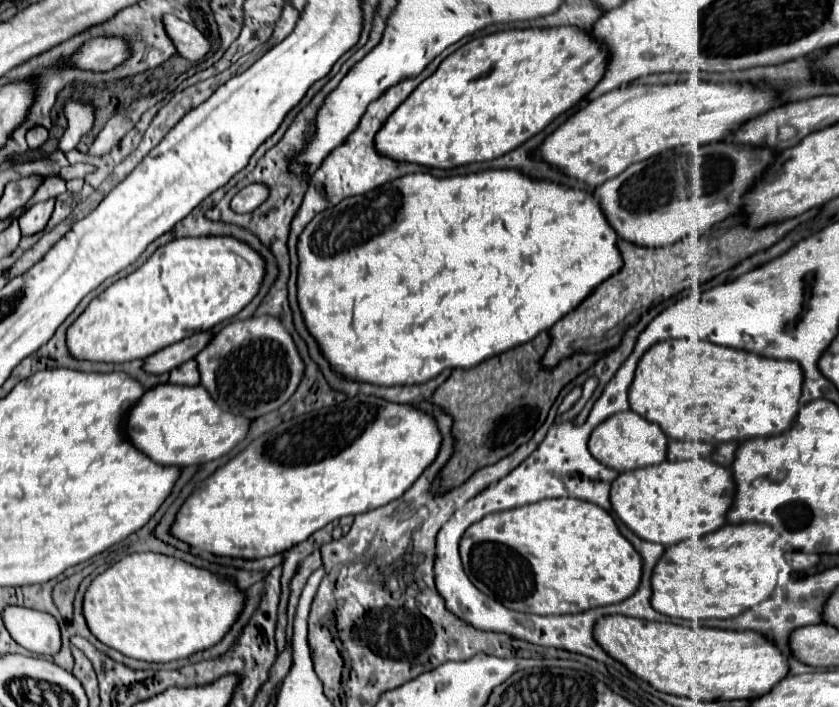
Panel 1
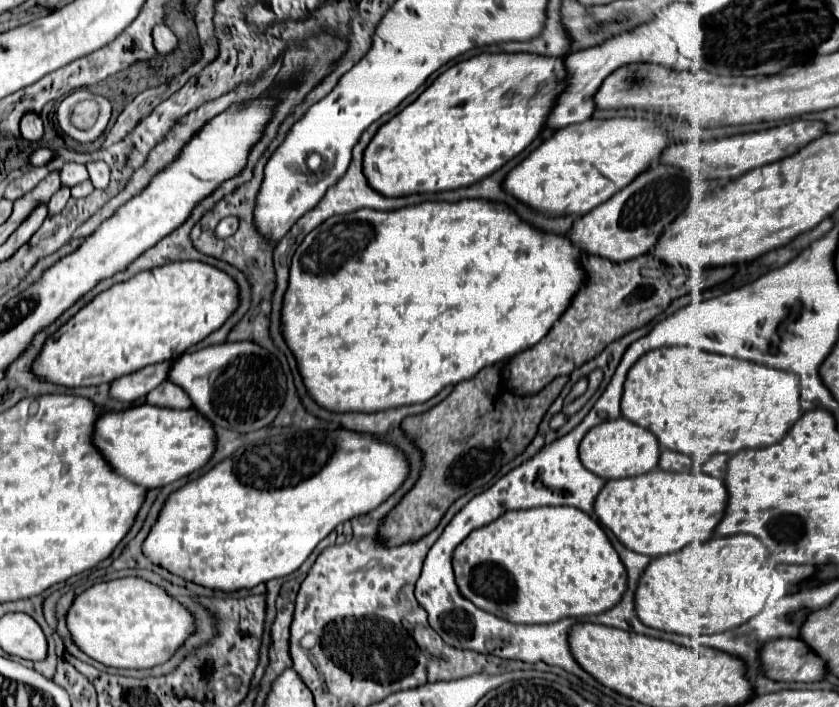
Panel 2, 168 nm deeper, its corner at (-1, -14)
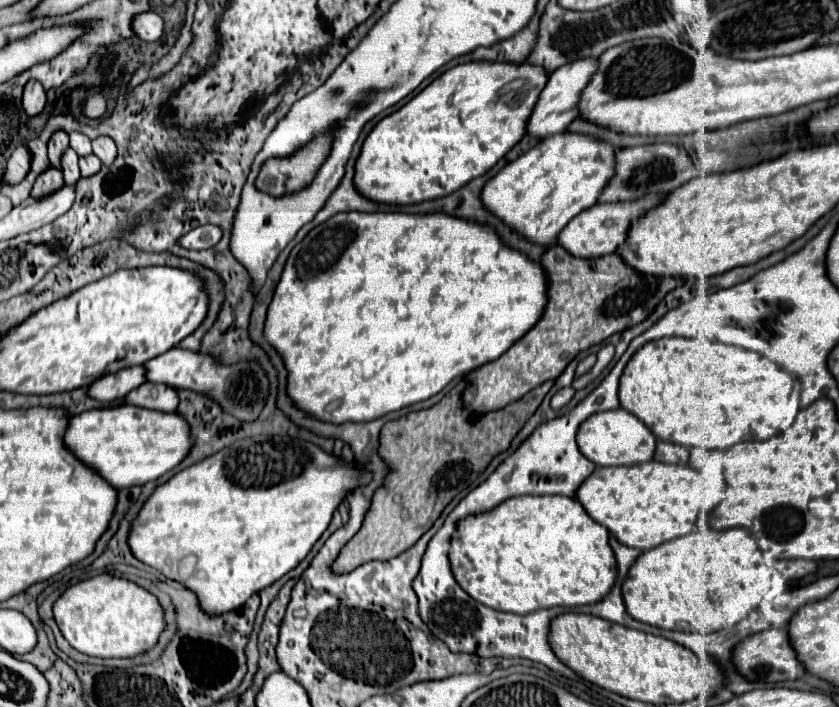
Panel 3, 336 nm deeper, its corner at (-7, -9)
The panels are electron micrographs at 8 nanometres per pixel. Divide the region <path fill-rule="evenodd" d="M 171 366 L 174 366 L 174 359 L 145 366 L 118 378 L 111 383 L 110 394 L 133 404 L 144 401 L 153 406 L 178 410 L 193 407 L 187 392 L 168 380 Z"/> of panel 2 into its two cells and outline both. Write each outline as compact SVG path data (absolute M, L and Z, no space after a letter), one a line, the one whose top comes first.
M174 359L145 366L132 374L127 374L111 383L110 394L118 400L136 404L147 394L168 380Z
M170 380L162 382L162 385L150 391L143 401L161 408L185 410L193 407L187 392L180 386L174 385Z

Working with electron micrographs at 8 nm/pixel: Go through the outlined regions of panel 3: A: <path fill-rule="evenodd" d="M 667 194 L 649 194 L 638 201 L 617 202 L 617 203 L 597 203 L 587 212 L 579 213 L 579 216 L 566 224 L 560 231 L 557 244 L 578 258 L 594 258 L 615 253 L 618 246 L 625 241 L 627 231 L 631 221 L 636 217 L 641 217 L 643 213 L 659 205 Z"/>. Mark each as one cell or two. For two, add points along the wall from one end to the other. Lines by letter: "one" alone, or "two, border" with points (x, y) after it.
A: one

